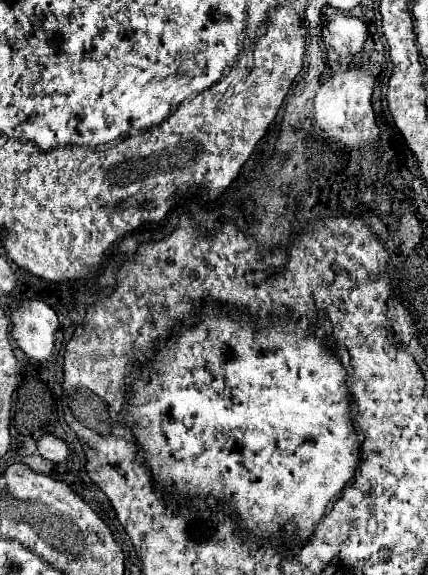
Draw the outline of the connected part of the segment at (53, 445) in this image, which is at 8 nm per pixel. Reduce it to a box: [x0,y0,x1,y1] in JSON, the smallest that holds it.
[36,434,68,462]

